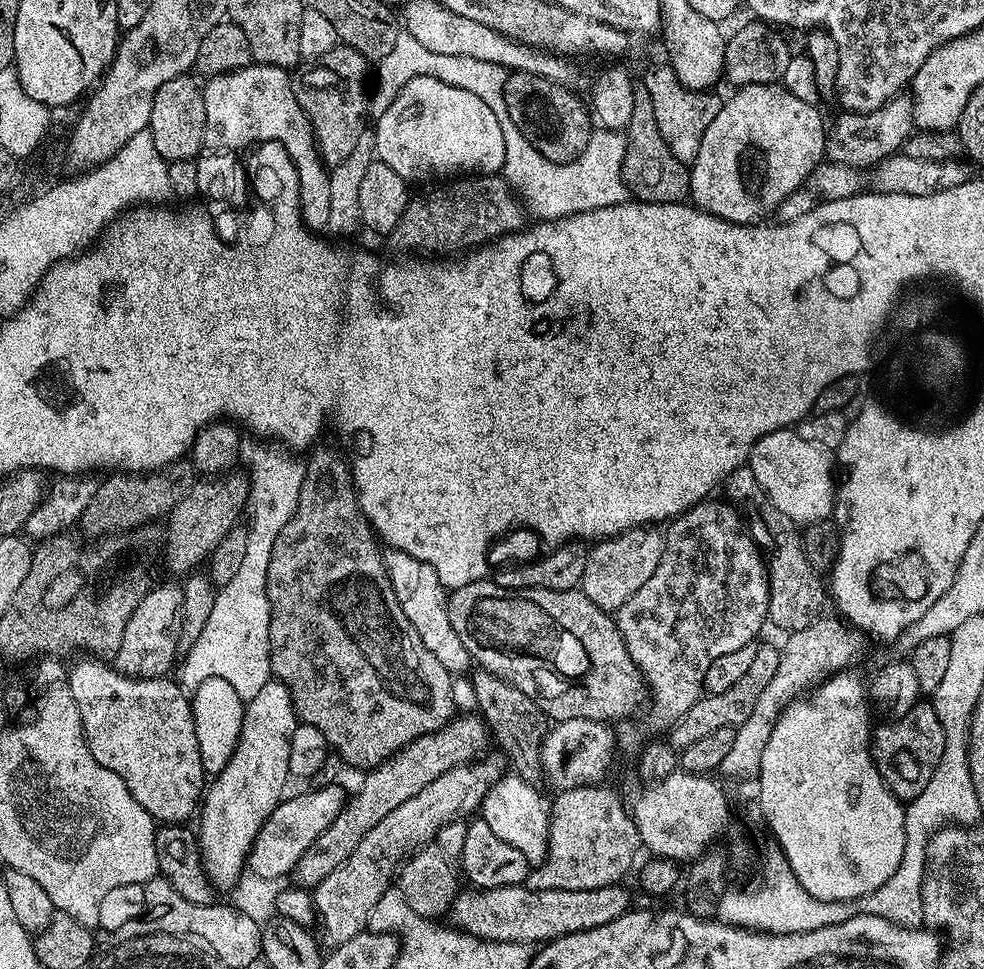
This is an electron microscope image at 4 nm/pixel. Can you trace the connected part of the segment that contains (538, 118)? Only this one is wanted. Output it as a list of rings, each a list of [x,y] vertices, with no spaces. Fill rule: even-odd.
[[[512,72],[504,87],[510,122],[514,122],[516,129],[530,141],[534,150],[538,150],[538,154],[555,164],[569,164],[588,144],[590,112],[585,101],[583,104],[572,90],[525,72]]]

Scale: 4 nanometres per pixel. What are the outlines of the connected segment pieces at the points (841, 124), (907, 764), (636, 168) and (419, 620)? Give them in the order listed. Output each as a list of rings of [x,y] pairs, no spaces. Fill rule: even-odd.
[[[908,94],[895,96],[890,102],[869,112],[841,111],[836,125],[827,129],[824,138],[824,154],[831,163],[854,166],[861,170],[881,164],[886,157],[895,156],[903,149],[908,137],[914,131],[916,119],[912,97]]]
[[[919,702],[908,713],[889,721],[889,724],[884,724],[881,728],[879,725],[872,733],[872,756],[888,789],[900,801],[907,802],[918,798],[918,794],[926,790],[934,769],[938,766],[938,758],[942,758],[946,734],[930,702]]]
[[[642,86],[634,90],[634,110],[630,114],[630,122],[626,129],[628,145],[622,162],[622,178],[629,193],[637,201],[646,204],[678,204],[689,199],[690,178],[689,165],[678,162],[674,154],[670,154],[670,146],[662,142],[662,134],[658,134],[658,122],[654,122],[654,102],[650,102],[650,94]]]
[[[388,548],[384,552],[384,565],[390,578],[390,586],[394,586],[394,598],[398,598],[402,614],[410,618],[410,626],[418,630],[418,638],[422,638],[426,650],[430,650],[430,654],[434,654],[434,658],[438,658],[438,662],[442,662],[448,672],[467,673],[470,657],[466,646],[462,646],[462,638],[458,638],[454,626],[450,626],[447,606],[449,593],[438,578],[438,570],[434,570],[430,562],[422,562],[414,558],[414,554],[406,554],[397,548]]]

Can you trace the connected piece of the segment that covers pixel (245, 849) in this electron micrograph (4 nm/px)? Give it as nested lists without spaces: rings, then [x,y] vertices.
[[[268,681],[266,686],[262,686],[261,690],[258,690],[258,694],[254,698],[245,703],[239,744],[235,748],[230,762],[207,785],[198,812],[198,821],[200,820],[200,822],[198,826],[196,825],[204,868],[217,889],[230,890],[236,885],[240,875],[245,871],[249,850],[252,849],[252,843],[257,837],[258,830],[284,798],[284,788],[287,780],[290,780],[290,740],[293,738],[297,723],[289,690],[280,681]]]

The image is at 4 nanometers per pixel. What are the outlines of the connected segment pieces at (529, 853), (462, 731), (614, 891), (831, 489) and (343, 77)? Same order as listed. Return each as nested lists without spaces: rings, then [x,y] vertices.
[[[505,774],[486,794],[482,805],[482,818],[502,842],[510,842],[514,850],[522,850],[529,866],[541,864],[548,853],[548,822],[550,800],[536,789],[535,783],[515,774]]]
[[[460,714],[449,720],[446,726],[430,734],[422,734],[422,738],[414,738],[414,742],[394,753],[389,760],[384,760],[377,768],[371,769],[365,775],[368,777],[361,782],[360,789],[347,797],[336,821],[322,830],[322,834],[314,838],[310,850],[298,858],[290,873],[291,879],[296,879],[293,880],[295,887],[309,890],[318,887],[322,878],[327,878],[335,868],[342,866],[342,862],[346,862],[346,858],[350,858],[350,854],[354,854],[358,842],[362,842],[362,838],[366,838],[366,834],[378,826],[386,814],[393,813],[398,806],[402,806],[402,802],[414,798],[418,790],[430,786],[430,782],[442,778],[442,774],[448,770],[454,770],[460,764],[470,764],[485,755],[490,748],[488,740],[490,744],[490,729],[479,715]]]
[[[623,883],[602,886],[598,890],[530,890],[526,886],[502,886],[461,891],[450,909],[451,923],[459,931],[479,940],[518,942],[535,945],[535,940],[547,942],[560,936],[606,926],[623,912],[629,911],[632,900]]]
[[[783,428],[766,434],[766,438],[758,438],[751,454],[748,455],[746,467],[754,474],[768,501],[784,517],[794,521],[798,526],[807,526],[827,521],[833,515],[838,499],[838,484],[835,479],[832,481],[832,464],[834,468],[833,453],[822,450],[822,446],[813,446],[811,442],[804,441],[792,428]]]
[[[337,46],[320,57],[295,81],[298,106],[308,116],[316,149],[325,165],[344,164],[360,144],[364,115],[370,112],[370,64],[353,48]]]

